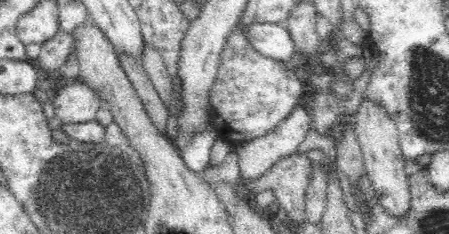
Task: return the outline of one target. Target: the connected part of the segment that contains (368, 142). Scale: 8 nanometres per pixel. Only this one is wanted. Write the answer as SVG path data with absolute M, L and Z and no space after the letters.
M362 96L361 104L355 112L356 114L353 115L356 119L355 132L363 152L364 171L372 182L372 188L378 196L378 202L390 216L396 216L396 218L405 216L410 209L411 195L409 192L409 175L404 169L407 159L401 153L398 128L394 125L392 118L386 115L384 108L376 106L366 96Z

